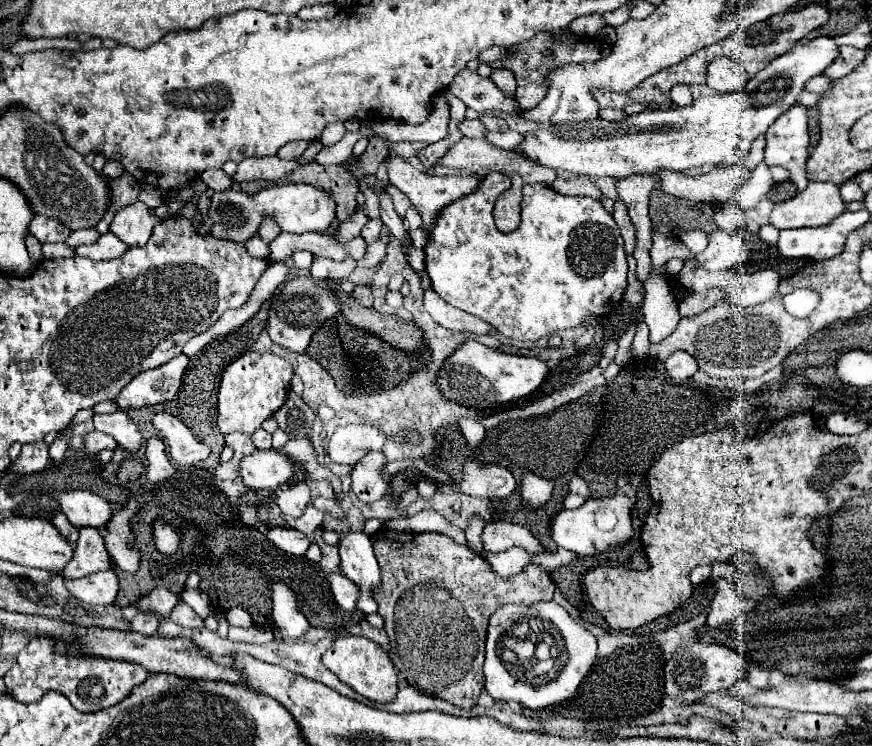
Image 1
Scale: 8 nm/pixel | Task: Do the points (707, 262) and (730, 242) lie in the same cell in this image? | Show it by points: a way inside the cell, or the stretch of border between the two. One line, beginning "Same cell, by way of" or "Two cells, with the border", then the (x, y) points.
Same cell, by way of (721, 257)

